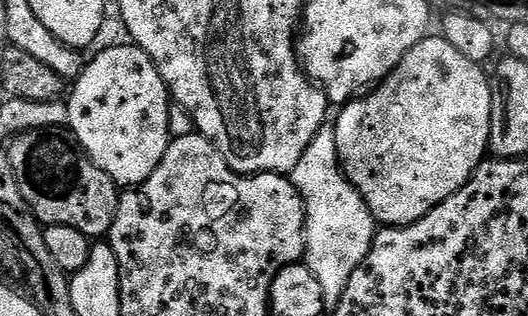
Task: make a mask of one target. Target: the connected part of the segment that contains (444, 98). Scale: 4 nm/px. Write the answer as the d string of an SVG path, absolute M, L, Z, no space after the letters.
M428 35L423 41L416 43L416 47L412 47L412 51L408 51L404 55L404 59L377 88L341 106L339 113L342 114L339 115L338 121L333 122L336 147L338 148L338 164L342 166L342 172L353 183L358 194L364 199L364 203L372 211L375 222L379 226L401 227L424 219L424 215L428 215L428 211L432 211L440 203L444 203L444 199L456 195L456 191L460 191L460 187L464 187L468 183L471 175L478 170L478 166L487 160L490 148L492 95L494 90L487 70L485 73L482 69L485 68L479 62L464 59L464 55L460 55L460 51L456 51L456 47L452 47L452 43L448 43L445 37Z

